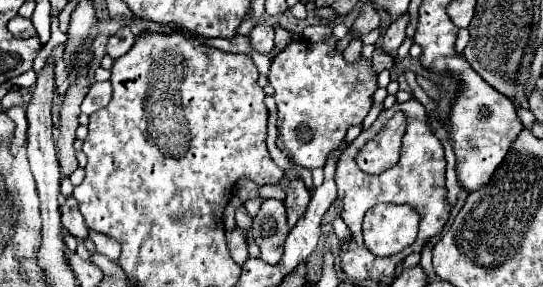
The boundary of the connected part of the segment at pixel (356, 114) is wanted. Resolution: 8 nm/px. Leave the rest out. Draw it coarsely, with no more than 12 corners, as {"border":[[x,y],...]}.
{"border":[[291,43],[269,83],[277,147],[323,167],[373,105],[371,59]]}

